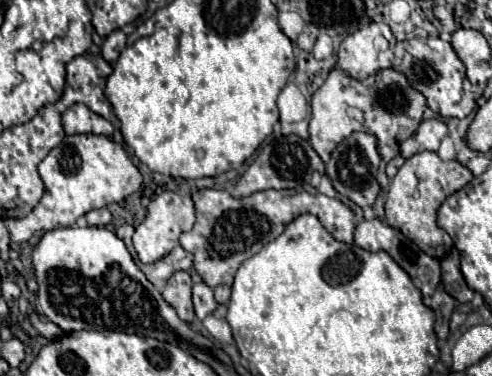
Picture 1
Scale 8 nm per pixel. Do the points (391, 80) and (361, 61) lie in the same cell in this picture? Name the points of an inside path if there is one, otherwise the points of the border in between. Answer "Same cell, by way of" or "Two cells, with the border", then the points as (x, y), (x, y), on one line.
Two cells, with the border (334, 69), (344, 71), (344, 74), (357, 79), (357, 81), (364, 81), (365, 79), (372, 78), (373, 75), (378, 75), (383, 70), (393, 68)

